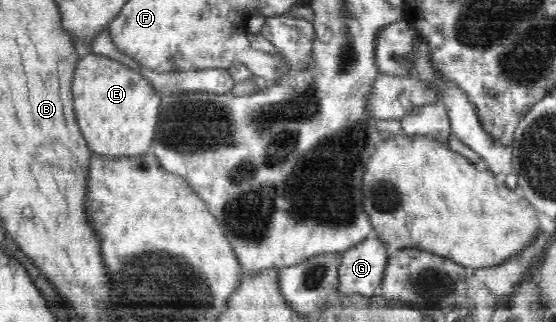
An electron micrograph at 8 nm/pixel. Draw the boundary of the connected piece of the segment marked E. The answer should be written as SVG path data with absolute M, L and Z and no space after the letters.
M85 53L76 65L72 96L76 122L92 153L123 157L150 151L162 96L139 71L105 55Z

